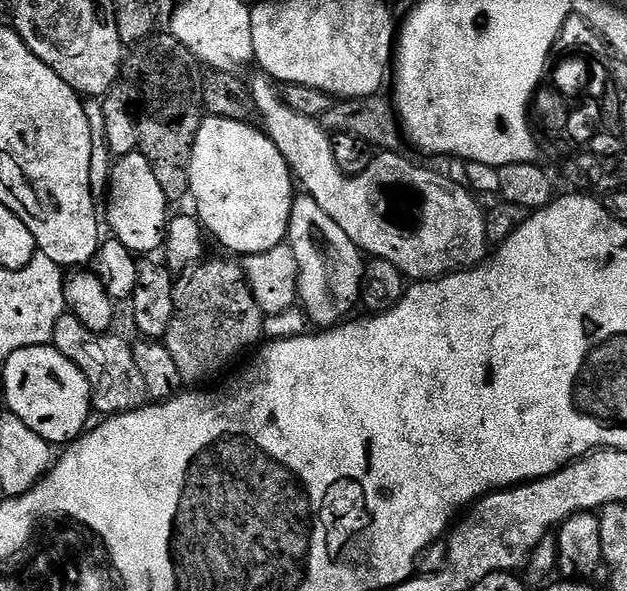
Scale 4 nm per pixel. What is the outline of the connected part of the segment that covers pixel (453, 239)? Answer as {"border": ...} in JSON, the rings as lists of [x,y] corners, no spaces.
{"border":[[[263,72],[257,73],[255,79],[250,79],[249,85],[251,87],[251,100],[254,109],[257,111],[258,121],[261,123],[262,129],[265,131],[267,137],[273,140],[273,144],[277,144],[277,148],[285,156],[287,162],[290,164],[294,177],[301,183],[303,181],[302,189],[310,195],[311,199],[315,201],[318,206],[325,208],[325,213],[331,216],[333,220],[341,226],[342,231],[349,236],[353,244],[362,251],[364,255],[371,258],[384,258],[389,260],[397,267],[400,272],[411,280],[430,280],[433,278],[442,278],[444,274],[454,271],[456,268],[470,268],[476,264],[482,263],[489,254],[489,241],[486,234],[486,218],[484,207],[479,207],[480,199],[466,185],[461,183],[454,183],[453,180],[447,178],[446,173],[435,170],[426,170],[423,166],[414,166],[407,158],[402,158],[404,155],[399,152],[379,152],[374,155],[369,164],[369,168],[365,168],[365,172],[360,174],[349,175],[341,172],[341,168],[337,164],[337,160],[333,156],[333,148],[331,147],[332,135],[324,130],[322,125],[316,119],[297,112],[281,97],[281,90],[278,85],[267,74]]]}

